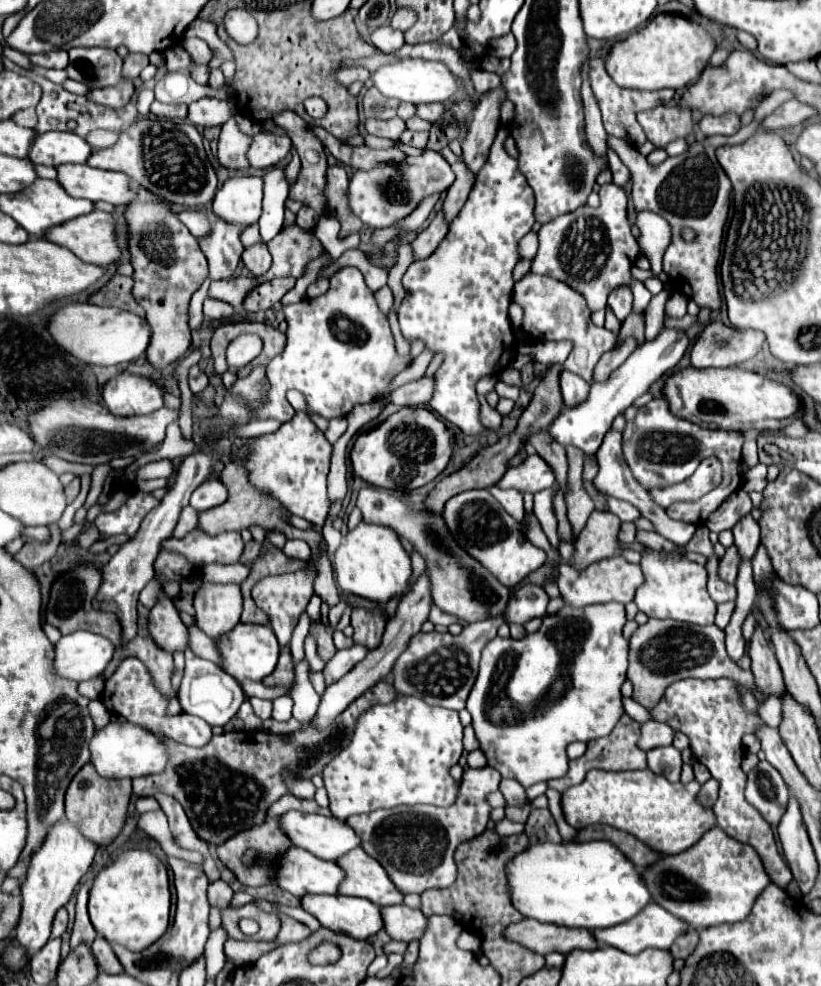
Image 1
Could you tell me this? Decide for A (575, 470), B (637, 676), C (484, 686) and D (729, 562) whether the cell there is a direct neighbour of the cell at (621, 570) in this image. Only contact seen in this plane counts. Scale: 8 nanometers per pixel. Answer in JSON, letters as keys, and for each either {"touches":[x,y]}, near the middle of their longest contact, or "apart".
{"A":"apart","B":"apart","C":{"touches":[594,604]},"D":"apart"}

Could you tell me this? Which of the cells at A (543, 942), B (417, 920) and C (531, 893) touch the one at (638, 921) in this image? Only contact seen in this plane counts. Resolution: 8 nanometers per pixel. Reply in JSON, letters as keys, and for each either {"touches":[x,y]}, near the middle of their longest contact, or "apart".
{"A":{"touches":[596,939]},"B":"apart","C":{"touches":[624,921]}}

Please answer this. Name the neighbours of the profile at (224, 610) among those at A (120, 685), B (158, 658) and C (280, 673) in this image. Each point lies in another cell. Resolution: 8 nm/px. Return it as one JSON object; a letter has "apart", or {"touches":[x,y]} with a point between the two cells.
{"A":"apart","B":"apart","C":"apart"}

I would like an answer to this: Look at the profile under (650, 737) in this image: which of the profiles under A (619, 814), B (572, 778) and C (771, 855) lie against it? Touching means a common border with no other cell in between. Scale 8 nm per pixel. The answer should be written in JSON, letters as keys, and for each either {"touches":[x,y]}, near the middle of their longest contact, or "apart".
{"A":"apart","B":{"touches":[638,740]},"C":{"touches":[664,723]}}

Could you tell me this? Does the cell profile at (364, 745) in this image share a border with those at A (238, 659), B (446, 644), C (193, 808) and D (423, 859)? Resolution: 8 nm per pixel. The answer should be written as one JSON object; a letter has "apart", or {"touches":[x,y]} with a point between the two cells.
{"A":"apart","B":{"touches":[427,702]},"C":{"touches":[352,734]},"D":{"touches":[409,805]}}

